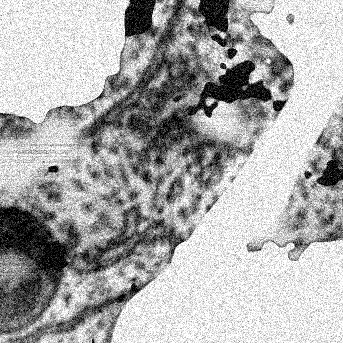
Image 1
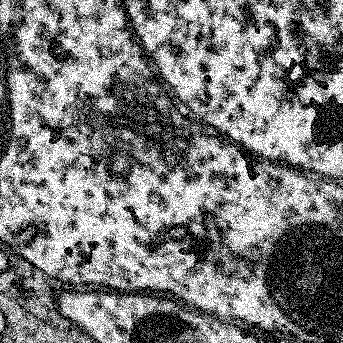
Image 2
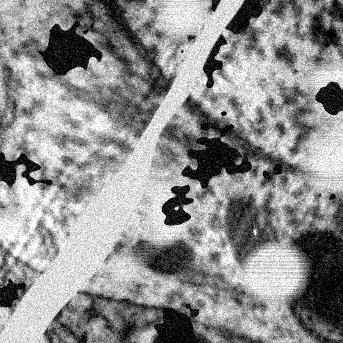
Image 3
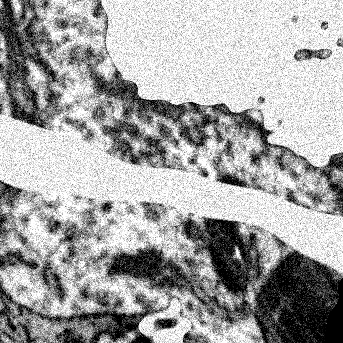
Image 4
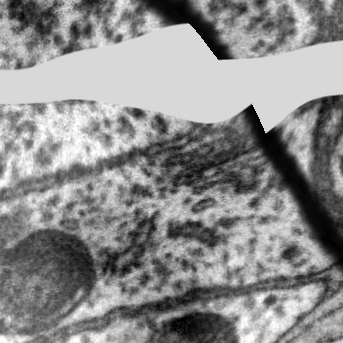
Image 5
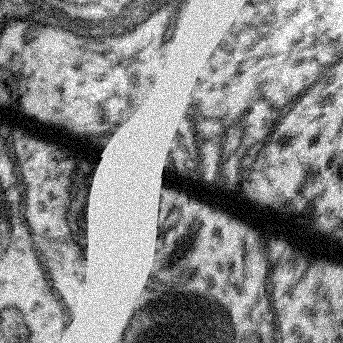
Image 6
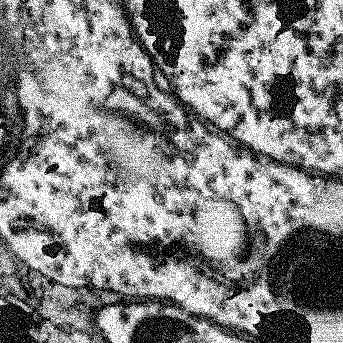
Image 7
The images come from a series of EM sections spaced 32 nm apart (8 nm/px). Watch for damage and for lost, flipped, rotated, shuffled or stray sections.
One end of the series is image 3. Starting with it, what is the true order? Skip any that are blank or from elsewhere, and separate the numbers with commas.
3, 4, 7, 6, 1, 2, 5

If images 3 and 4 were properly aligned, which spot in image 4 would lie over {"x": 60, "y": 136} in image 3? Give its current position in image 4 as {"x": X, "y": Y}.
{"x": 90, "y": 127}

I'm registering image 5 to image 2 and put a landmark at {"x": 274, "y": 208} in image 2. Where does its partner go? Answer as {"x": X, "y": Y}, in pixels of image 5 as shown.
{"x": 84, "y": 219}

